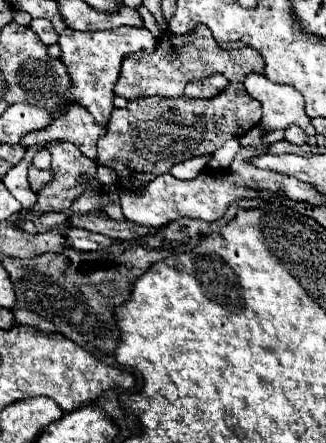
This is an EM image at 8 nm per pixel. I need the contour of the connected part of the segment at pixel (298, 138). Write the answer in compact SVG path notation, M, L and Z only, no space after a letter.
M289 126L287 130L285 130L285 140L287 142L291 142L291 144L307 144L307 134L299 128L299 126Z

